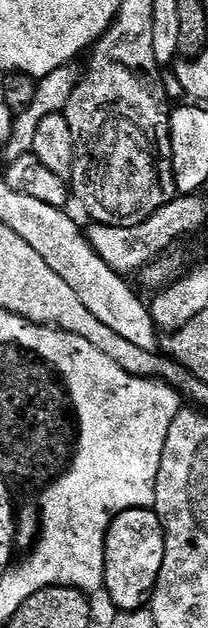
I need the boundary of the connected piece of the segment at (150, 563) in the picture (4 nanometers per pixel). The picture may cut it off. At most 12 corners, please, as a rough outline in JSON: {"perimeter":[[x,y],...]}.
{"perimeter":[[149,507],[106,535],[115,609],[145,609],[162,576],[166,534]]}

